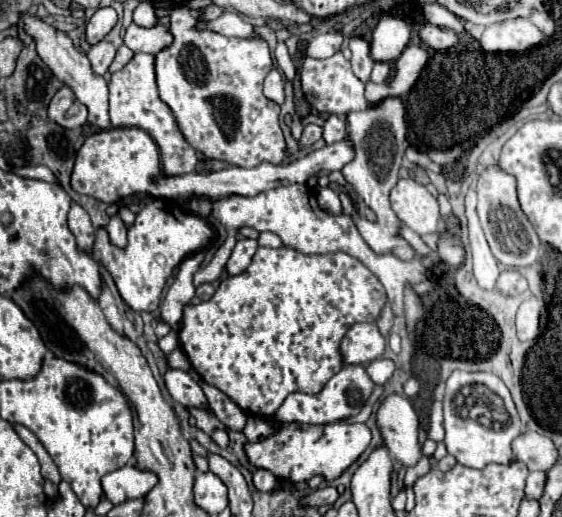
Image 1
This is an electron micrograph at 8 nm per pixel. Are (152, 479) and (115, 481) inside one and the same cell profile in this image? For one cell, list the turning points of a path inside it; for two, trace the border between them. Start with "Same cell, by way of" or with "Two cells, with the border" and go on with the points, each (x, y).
Same cell, by way of (133, 477)

